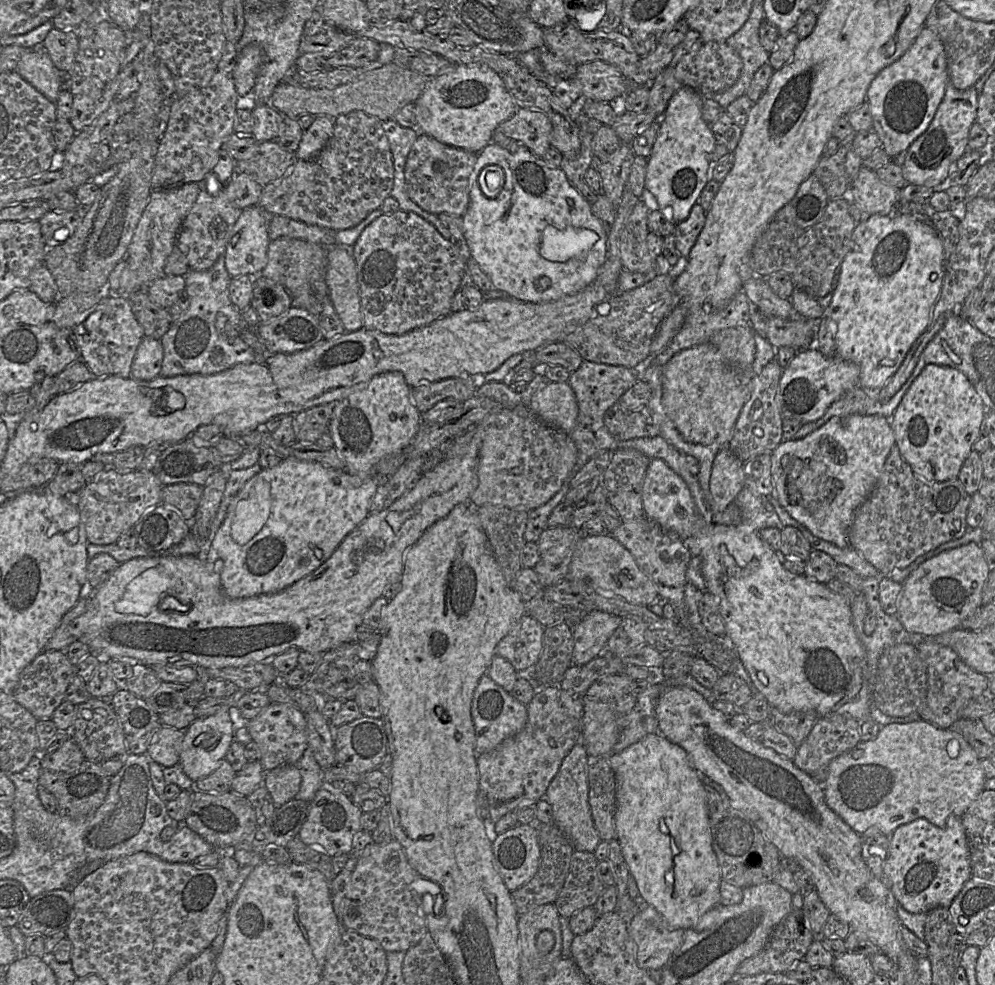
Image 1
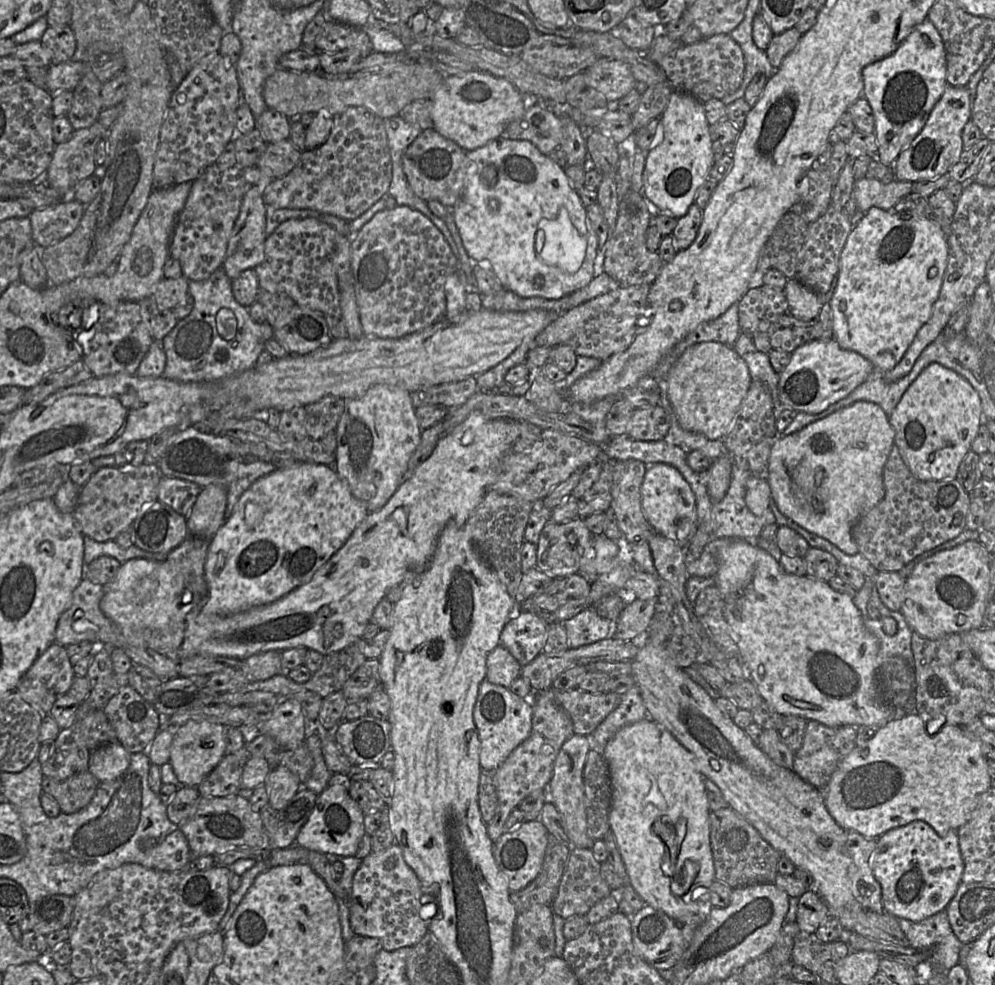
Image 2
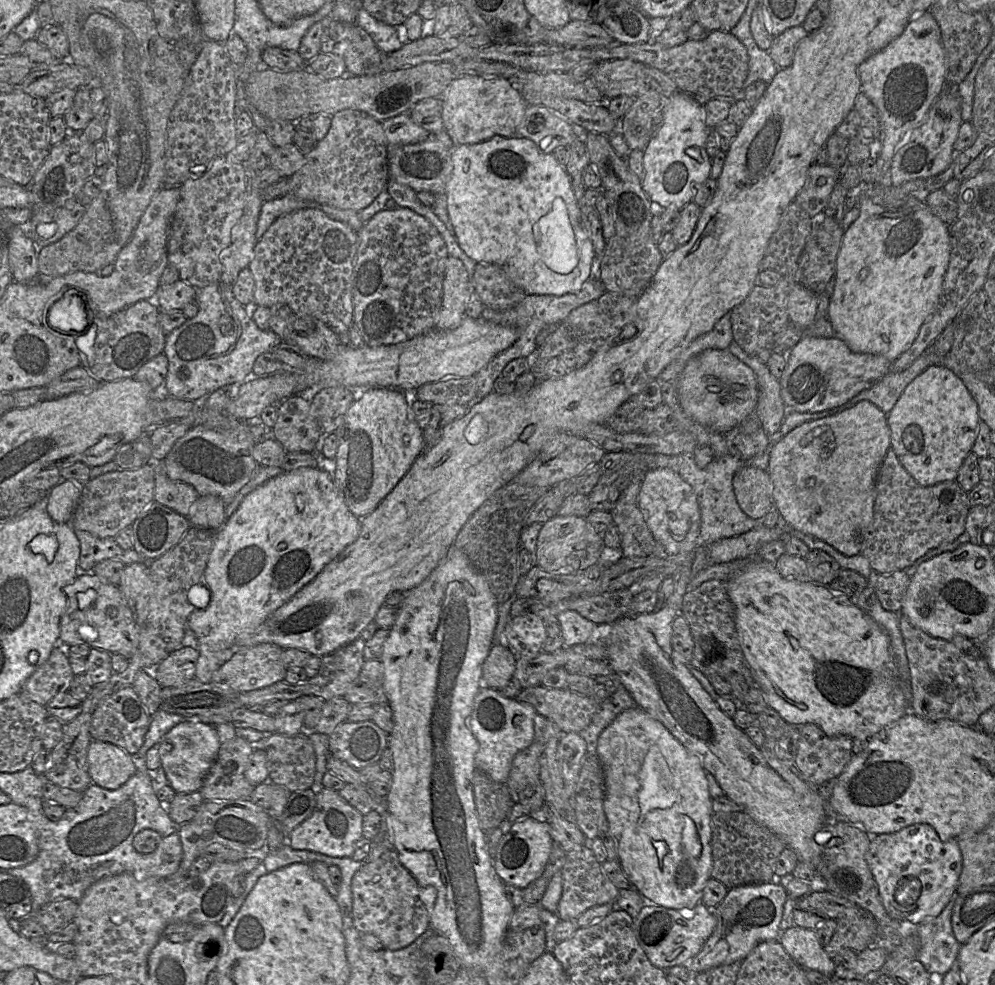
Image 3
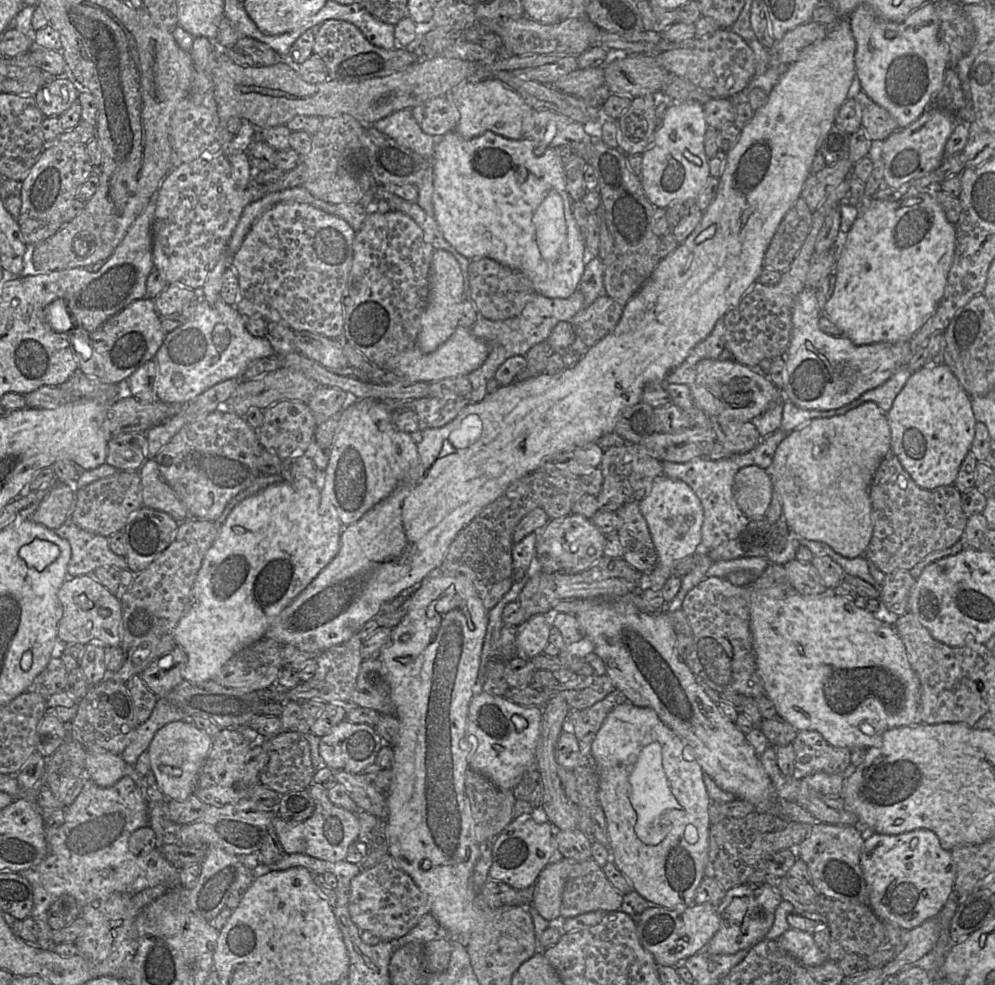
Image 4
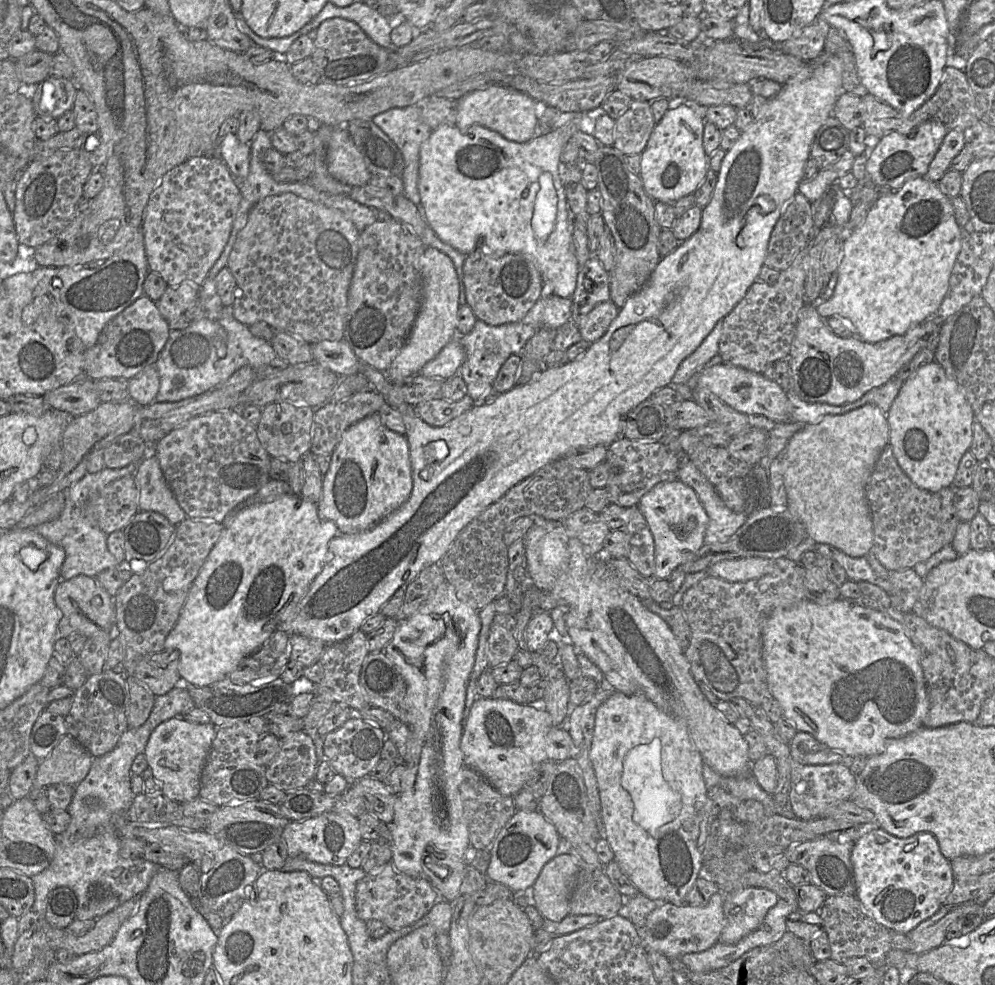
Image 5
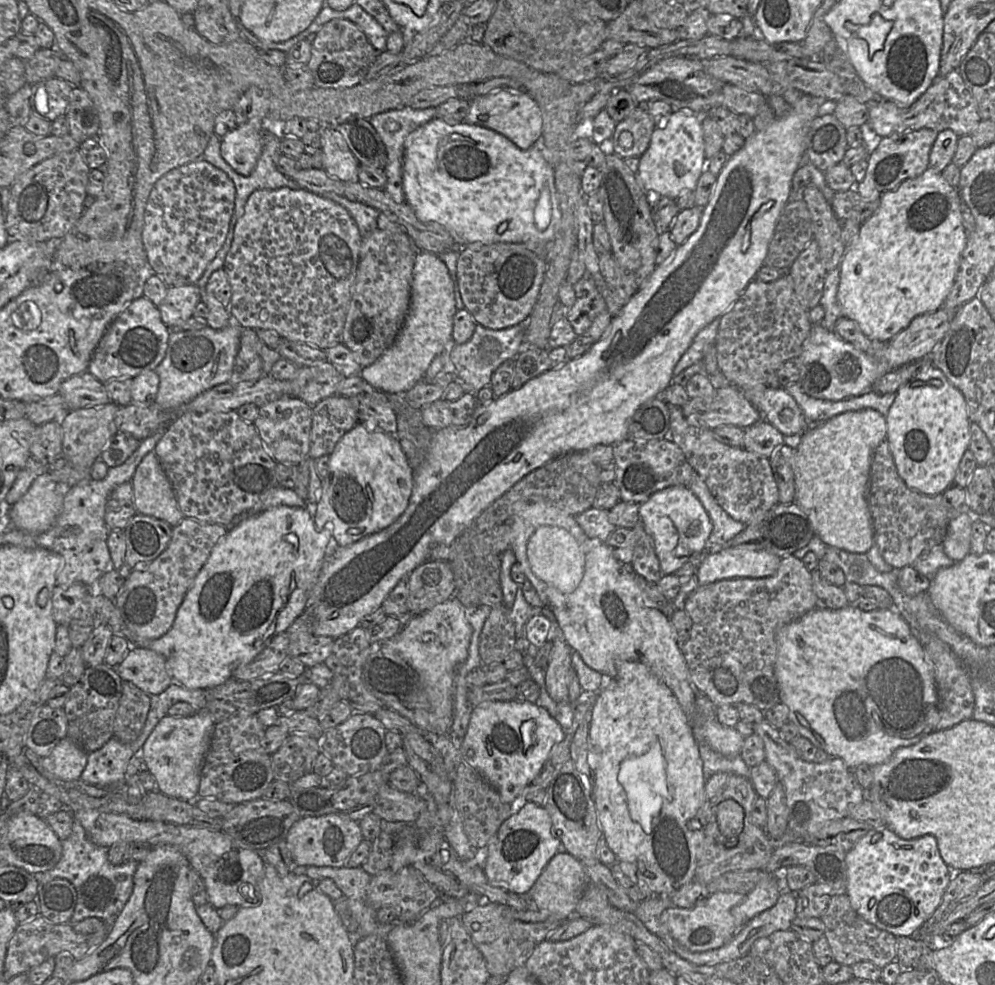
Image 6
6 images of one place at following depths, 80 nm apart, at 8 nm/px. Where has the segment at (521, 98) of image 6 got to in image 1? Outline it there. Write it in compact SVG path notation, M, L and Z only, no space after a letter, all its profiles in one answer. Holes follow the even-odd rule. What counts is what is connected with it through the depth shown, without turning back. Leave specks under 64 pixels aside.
M455 64L447 73L428 78L415 101L418 131L443 144L479 153L490 143L497 126L520 109L502 77L484 65Z

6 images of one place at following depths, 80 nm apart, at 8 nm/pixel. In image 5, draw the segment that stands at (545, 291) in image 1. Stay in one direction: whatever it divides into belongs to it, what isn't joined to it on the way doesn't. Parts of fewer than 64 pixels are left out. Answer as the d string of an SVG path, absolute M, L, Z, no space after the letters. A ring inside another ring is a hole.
M576 112L566 124L526 143L510 141L498 132L479 125L459 129L456 125L445 124L432 130L419 153L418 191L426 223L442 241L464 255L475 250L489 255L524 255L541 272L547 294L571 298L580 267L572 251L568 202L559 176L559 164L564 147L579 130L584 116L587 112Z

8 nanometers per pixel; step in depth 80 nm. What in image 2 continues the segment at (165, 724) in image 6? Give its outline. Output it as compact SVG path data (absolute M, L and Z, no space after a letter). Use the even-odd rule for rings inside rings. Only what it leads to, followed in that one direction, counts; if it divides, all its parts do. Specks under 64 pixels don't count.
M188 721L173 729L169 763L182 786L197 787L225 756L227 727L209 721Z

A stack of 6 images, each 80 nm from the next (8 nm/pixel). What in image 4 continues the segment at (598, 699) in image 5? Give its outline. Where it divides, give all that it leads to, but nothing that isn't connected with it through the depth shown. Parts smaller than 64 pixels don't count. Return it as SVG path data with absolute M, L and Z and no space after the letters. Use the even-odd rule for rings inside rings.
M615 688L591 707L571 711L569 719L573 724L573 733L577 738L581 756L591 756L592 742L607 714L617 705L627 701L626 696Z

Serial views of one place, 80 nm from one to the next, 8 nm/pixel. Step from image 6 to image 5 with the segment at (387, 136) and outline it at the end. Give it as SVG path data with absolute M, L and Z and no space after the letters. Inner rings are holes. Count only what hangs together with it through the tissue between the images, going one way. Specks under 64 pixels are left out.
M421 106L392 108L374 116L371 121L400 149L405 164L401 175L404 186L403 195L415 205L420 206L419 153L421 145L432 132L423 119Z

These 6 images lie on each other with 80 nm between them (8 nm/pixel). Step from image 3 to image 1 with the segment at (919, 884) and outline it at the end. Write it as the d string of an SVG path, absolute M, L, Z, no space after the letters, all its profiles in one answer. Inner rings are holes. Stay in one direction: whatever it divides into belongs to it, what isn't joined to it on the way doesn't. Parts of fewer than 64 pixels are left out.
M950 815L943 828L925 818L918 818L896 828L890 835L884 873L891 881L891 892L905 910L923 913L938 906L948 908L972 877L970 851L962 817Z

